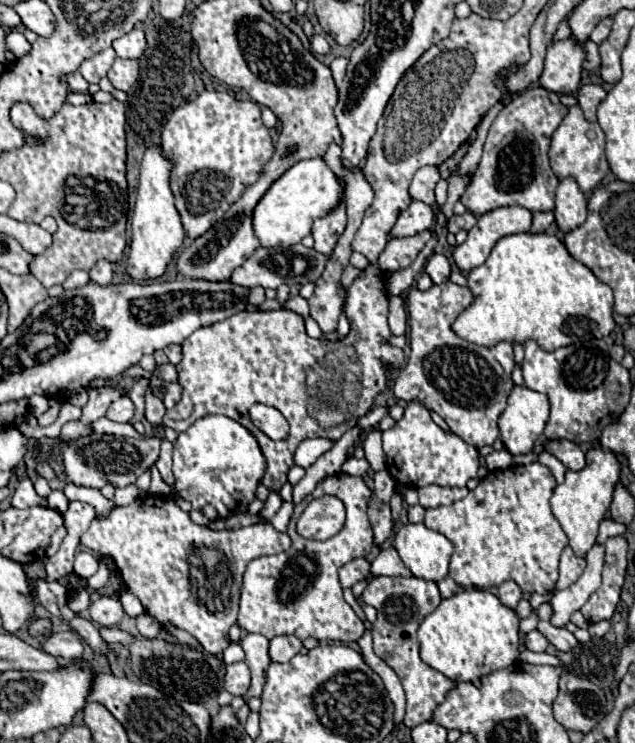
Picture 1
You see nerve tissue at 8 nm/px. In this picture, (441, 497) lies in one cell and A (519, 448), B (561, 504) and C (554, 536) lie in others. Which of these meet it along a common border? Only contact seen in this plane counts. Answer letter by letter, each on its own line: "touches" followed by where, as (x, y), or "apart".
A: apart
B: apart
C: touches (448, 504)

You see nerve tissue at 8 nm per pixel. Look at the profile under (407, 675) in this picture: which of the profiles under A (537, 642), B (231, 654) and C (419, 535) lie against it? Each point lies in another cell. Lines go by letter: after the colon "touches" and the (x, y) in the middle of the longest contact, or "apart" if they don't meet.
A: apart
B: apart
C: touches (425, 579)

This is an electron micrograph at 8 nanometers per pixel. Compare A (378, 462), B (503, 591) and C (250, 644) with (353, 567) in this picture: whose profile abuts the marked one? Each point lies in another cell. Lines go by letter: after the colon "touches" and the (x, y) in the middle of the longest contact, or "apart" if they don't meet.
A: apart
B: apart
C: apart

